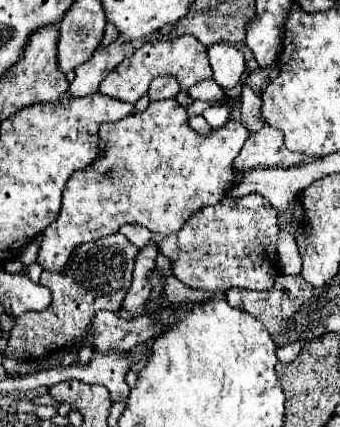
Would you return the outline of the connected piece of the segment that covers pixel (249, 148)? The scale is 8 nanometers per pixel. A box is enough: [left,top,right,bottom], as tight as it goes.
[234,121,304,173]

